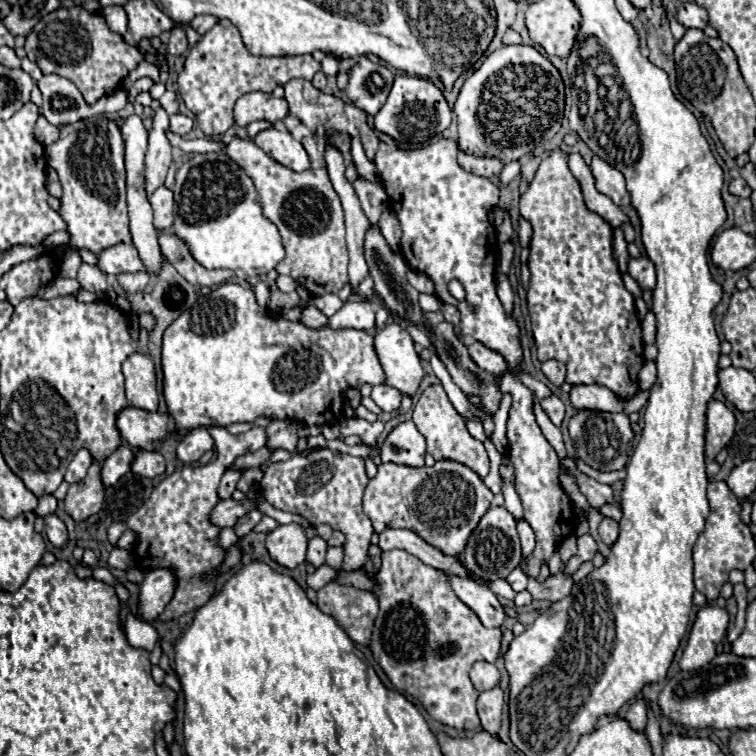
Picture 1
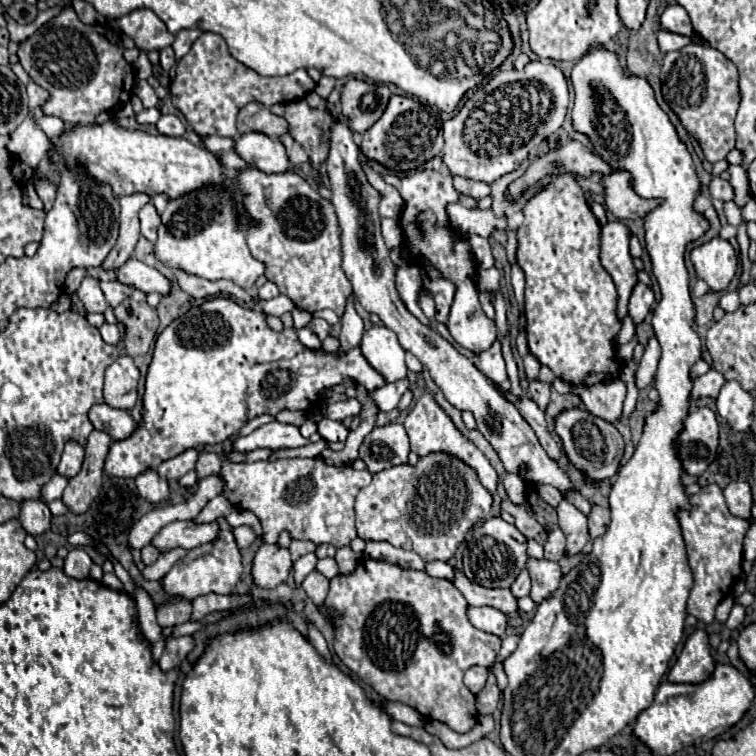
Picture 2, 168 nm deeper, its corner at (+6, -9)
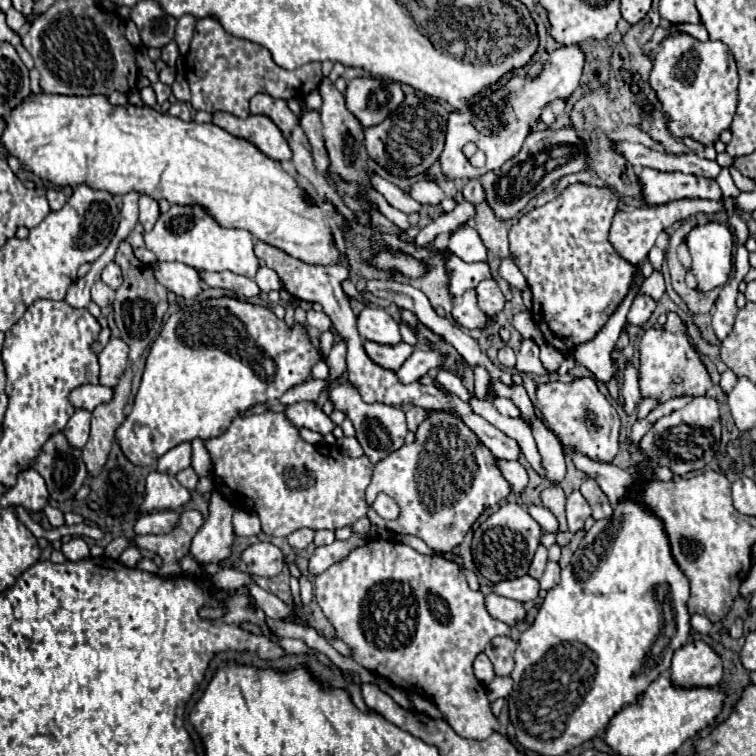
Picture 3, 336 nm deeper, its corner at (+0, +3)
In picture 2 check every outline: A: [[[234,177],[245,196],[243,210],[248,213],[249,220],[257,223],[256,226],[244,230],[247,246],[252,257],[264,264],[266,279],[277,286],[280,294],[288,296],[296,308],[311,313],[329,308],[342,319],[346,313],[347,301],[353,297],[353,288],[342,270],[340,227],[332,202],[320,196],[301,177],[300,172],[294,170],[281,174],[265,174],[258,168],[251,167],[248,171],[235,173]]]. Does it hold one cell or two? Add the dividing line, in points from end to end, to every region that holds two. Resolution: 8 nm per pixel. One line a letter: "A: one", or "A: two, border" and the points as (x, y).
A: one

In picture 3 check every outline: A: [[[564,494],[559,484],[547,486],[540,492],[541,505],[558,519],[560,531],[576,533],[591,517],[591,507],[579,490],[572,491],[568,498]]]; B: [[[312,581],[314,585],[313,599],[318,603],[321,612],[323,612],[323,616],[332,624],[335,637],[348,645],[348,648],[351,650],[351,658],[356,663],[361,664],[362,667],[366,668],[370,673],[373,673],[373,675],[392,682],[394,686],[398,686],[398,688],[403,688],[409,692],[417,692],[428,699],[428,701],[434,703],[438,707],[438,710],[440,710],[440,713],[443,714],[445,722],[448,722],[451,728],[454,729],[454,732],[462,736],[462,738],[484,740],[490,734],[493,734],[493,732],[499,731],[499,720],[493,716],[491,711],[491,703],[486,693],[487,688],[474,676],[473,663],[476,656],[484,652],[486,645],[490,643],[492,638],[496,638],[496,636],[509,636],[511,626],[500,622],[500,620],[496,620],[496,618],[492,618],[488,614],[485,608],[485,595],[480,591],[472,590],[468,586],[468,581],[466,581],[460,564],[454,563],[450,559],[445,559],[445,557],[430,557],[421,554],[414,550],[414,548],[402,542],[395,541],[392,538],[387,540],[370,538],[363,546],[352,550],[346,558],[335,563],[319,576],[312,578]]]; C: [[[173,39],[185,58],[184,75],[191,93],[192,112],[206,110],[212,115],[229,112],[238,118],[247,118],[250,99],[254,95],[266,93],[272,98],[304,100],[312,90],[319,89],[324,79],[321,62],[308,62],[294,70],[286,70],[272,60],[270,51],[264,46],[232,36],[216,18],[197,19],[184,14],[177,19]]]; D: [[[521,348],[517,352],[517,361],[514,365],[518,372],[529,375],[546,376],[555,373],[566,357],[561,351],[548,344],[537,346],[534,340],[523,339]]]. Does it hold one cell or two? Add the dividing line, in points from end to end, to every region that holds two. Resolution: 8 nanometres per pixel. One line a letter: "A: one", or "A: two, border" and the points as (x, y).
A: two, border (567, 498), (564, 514), (569, 530)
B: one
C: two, border (197, 19), (189, 48), (184, 57)
D: two, border (539, 346), (539, 360), (551, 372)

